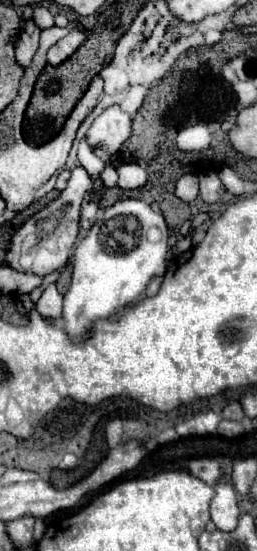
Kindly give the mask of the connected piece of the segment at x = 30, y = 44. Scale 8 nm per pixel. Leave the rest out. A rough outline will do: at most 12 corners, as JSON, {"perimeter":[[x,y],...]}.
{"perimeter":[[33,20],[23,24],[17,40],[17,62],[23,68],[39,48],[41,28]]}

